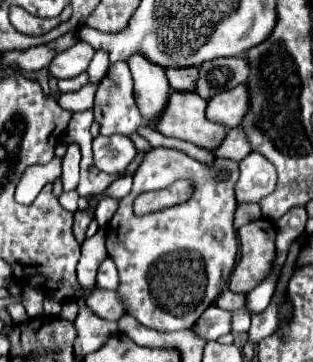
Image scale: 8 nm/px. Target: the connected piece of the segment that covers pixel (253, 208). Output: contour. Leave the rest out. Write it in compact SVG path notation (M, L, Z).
M237 203L237 209L235 209L235 221L233 225L239 229L243 223L249 223L253 219L259 219L261 217L261 209L257 203Z

